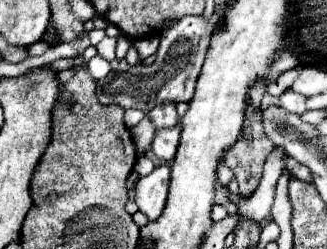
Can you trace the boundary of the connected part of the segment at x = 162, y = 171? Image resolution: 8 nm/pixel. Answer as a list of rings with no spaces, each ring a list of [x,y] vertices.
[[[163,163],[153,169],[147,177],[141,177],[135,187],[135,201],[139,211],[145,213],[151,221],[155,221],[165,205],[167,199],[167,185],[169,185],[169,165]]]

